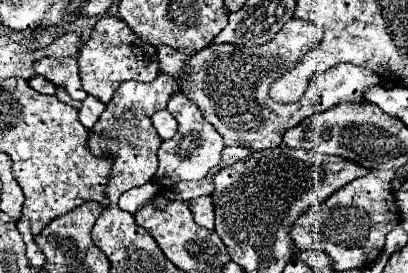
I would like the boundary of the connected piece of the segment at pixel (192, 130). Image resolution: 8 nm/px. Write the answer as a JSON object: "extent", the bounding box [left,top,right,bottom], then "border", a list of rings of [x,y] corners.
{"extent":[118,89,224,213],"border":[[[178,89],[170,101],[168,101],[168,107],[166,107],[178,121],[178,131],[176,135],[170,139],[170,141],[164,141],[158,149],[158,173],[156,177],[142,185],[142,187],[136,187],[136,189],[130,189],[126,193],[122,193],[120,201],[118,201],[118,207],[122,211],[128,211],[128,213],[136,213],[146,201],[154,199],[162,189],[168,189],[180,181],[188,181],[188,179],[204,179],[208,175],[208,171],[212,167],[216,167],[220,163],[220,153],[224,149],[224,139],[222,135],[202,117],[202,111],[198,109],[198,105],[186,97],[182,93],[182,89]]]}

